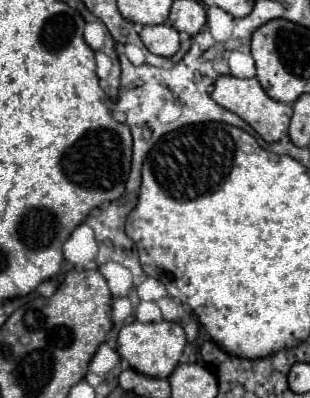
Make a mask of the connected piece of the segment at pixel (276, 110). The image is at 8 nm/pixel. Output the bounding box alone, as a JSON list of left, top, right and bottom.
[211,75,293,143]

